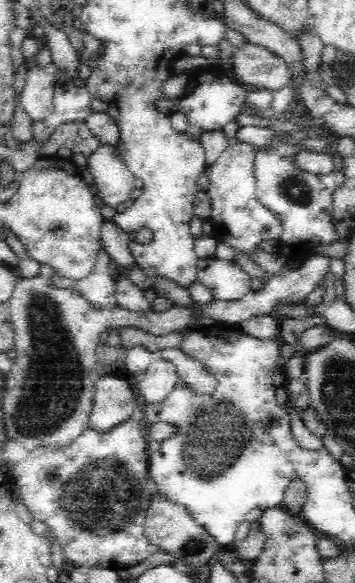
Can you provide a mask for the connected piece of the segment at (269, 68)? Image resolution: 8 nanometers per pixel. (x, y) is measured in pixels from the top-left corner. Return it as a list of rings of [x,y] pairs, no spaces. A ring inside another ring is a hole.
[[[243,44],[243,48],[233,56],[233,70],[237,74],[237,82],[251,90],[261,88],[279,92],[295,80],[287,62],[257,44]]]

